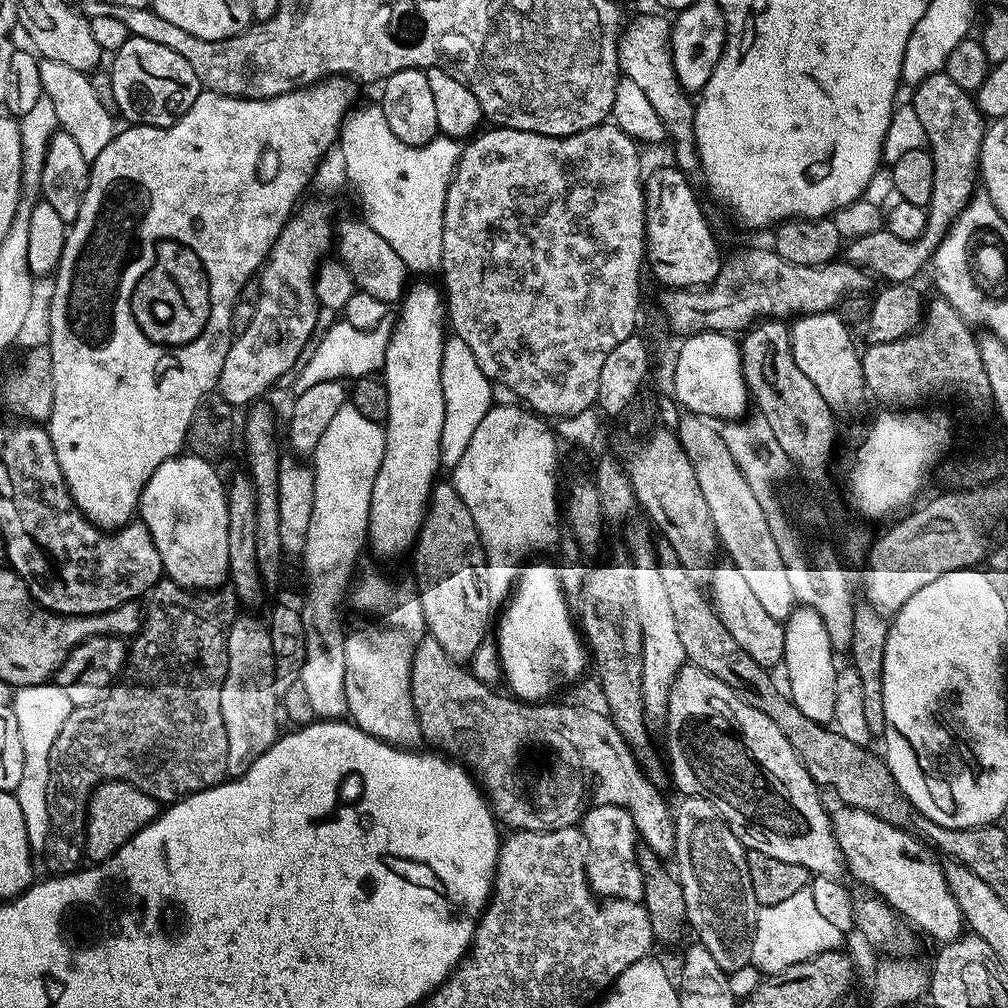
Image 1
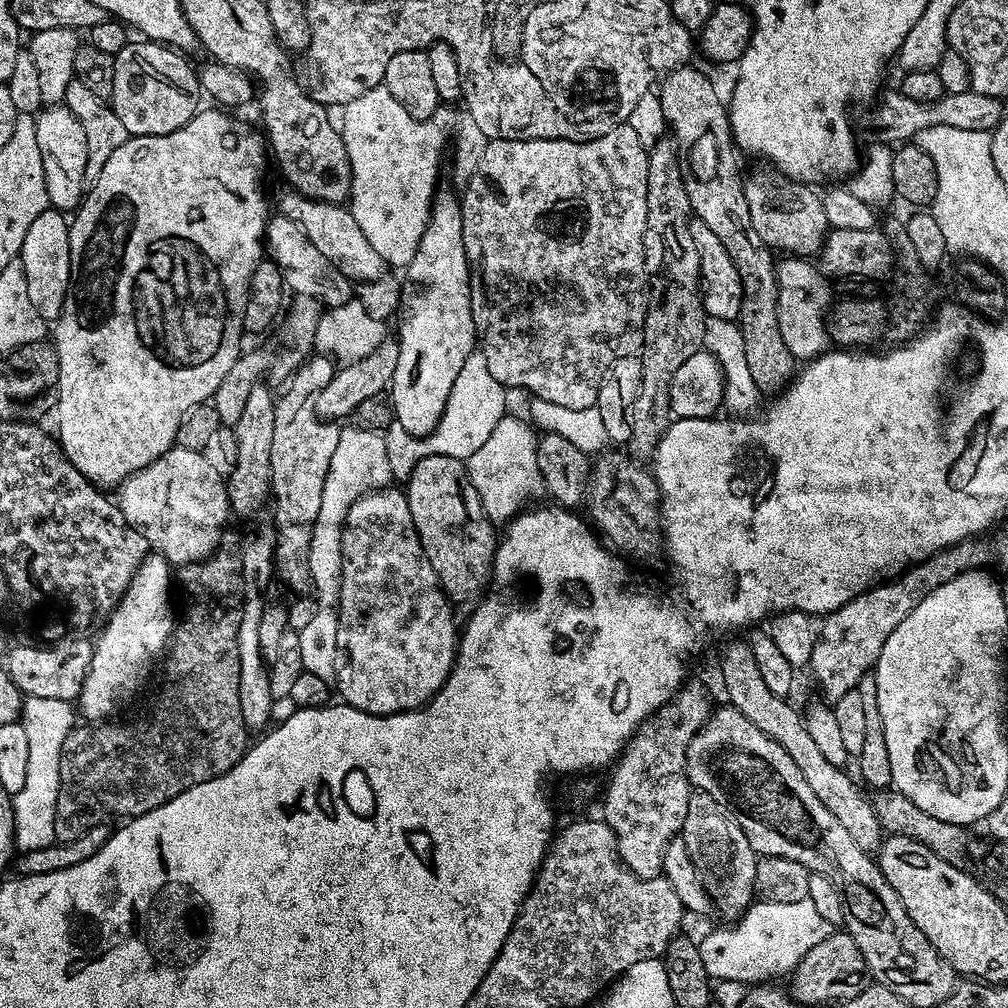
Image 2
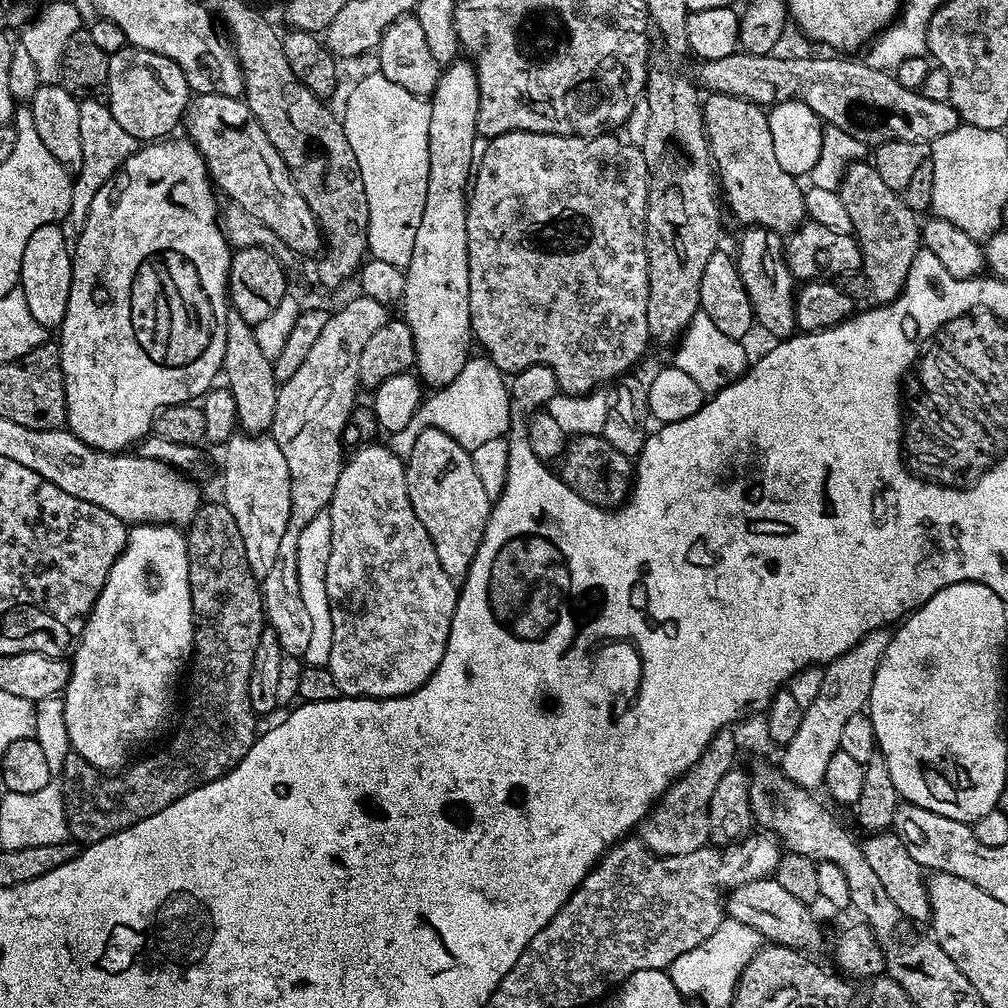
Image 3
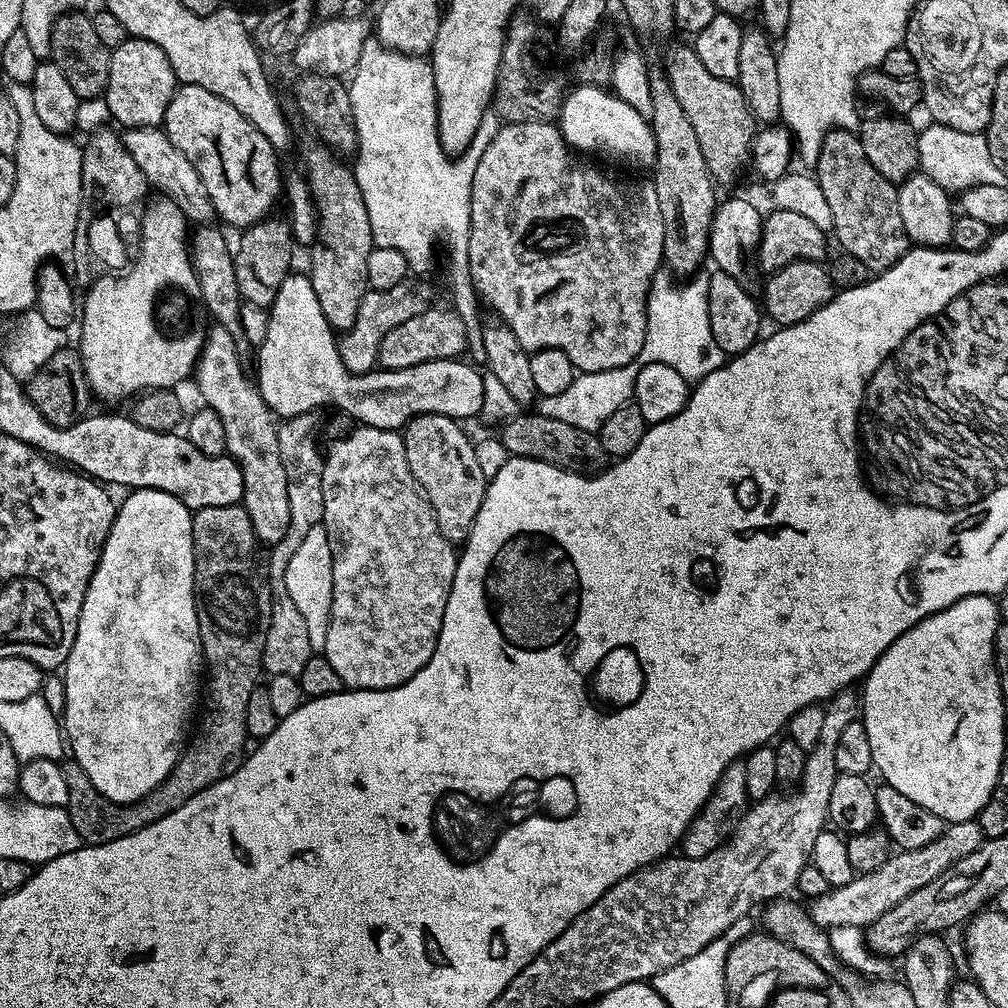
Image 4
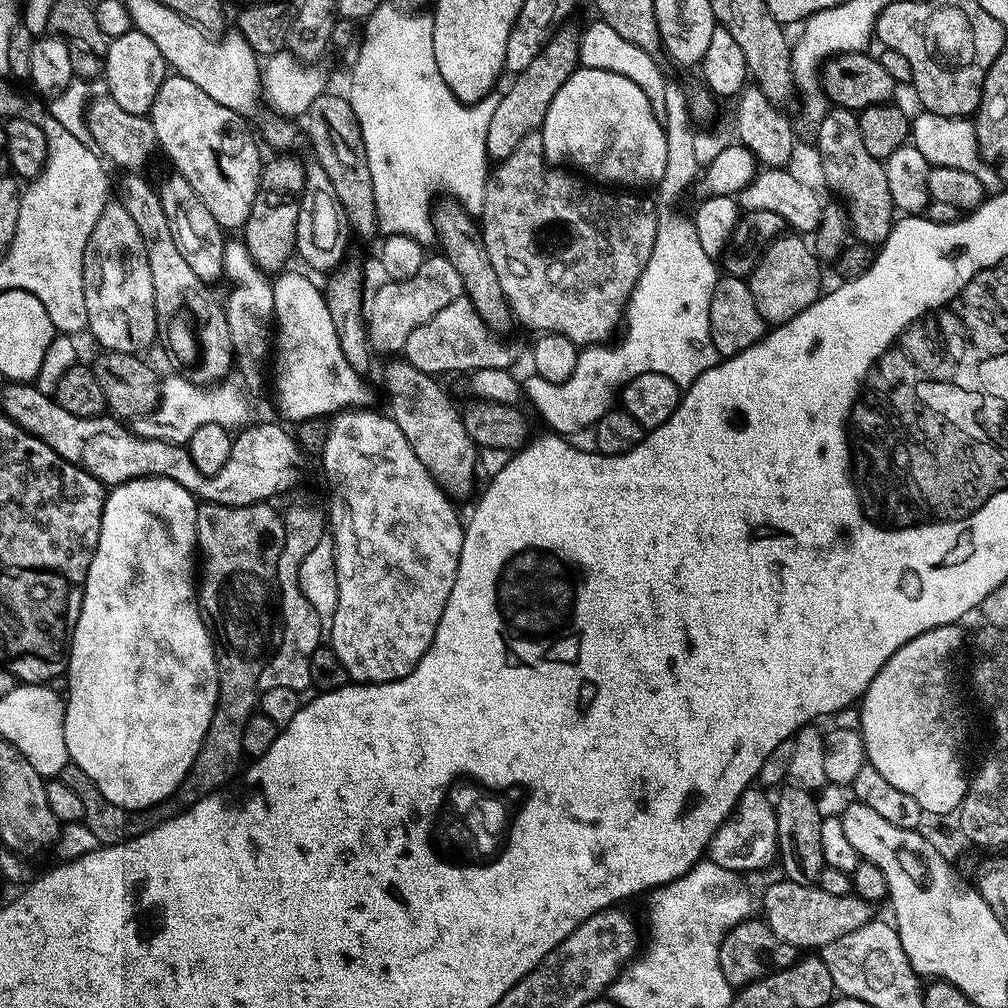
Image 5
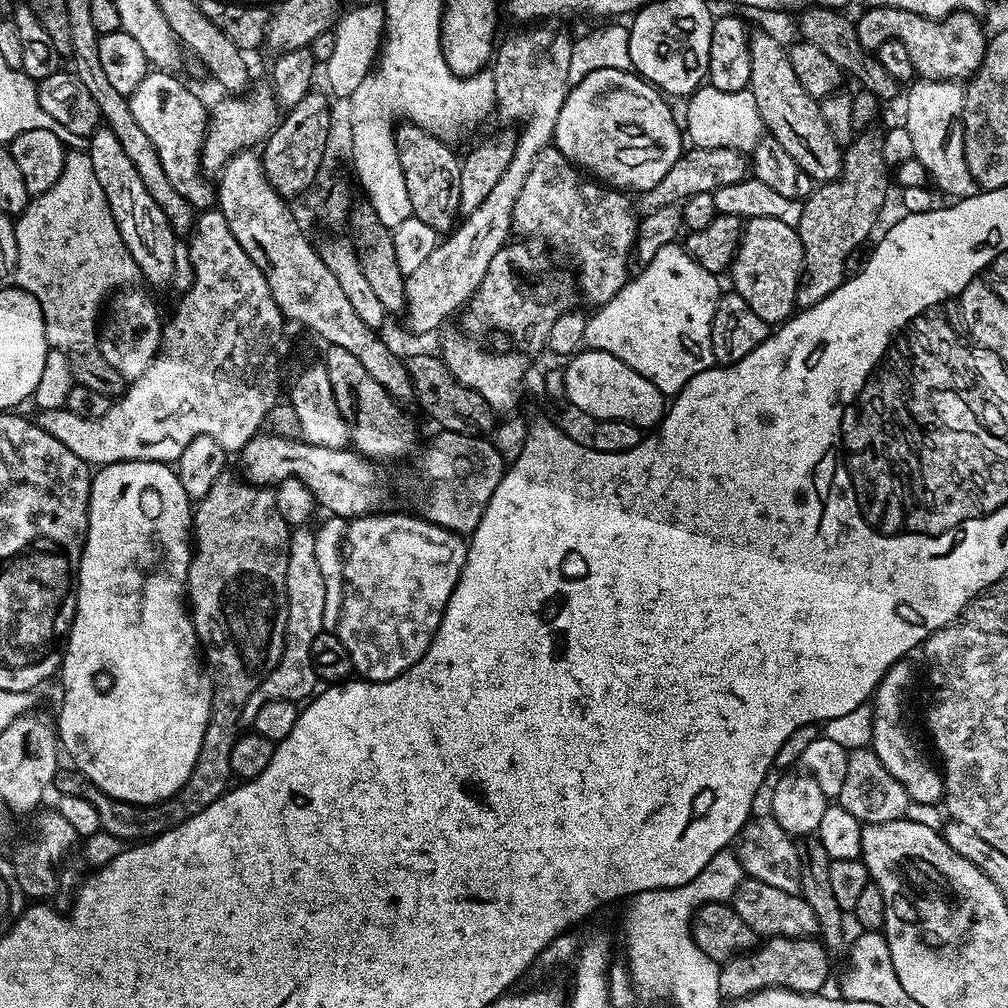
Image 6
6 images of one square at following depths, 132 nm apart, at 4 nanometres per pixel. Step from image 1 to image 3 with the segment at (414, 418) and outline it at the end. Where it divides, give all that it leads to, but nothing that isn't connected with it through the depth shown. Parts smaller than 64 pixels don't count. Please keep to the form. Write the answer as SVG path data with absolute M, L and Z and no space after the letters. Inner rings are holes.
M457 58L441 71L436 89L430 95L426 206L422 206L422 222L414 238L414 254L406 269L402 319L410 326L410 334L414 334L415 375L425 385L433 384L431 387L436 390L443 388L445 384L454 382L454 378L458 378L462 366L466 366L468 357L474 348L472 315L470 314L470 266L468 265L466 214L468 213L470 181L474 176L474 161L478 156L476 119L478 118L479 97L476 67L464 58Z

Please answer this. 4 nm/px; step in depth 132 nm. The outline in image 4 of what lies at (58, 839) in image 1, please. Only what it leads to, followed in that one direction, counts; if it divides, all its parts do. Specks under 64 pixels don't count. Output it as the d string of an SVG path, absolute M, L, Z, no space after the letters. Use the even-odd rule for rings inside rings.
M240 504L195 509L192 533L196 555L200 647L206 665L206 703L198 727L190 743L180 753L180 760L171 774L134 804L115 804L107 800L92 785L90 778L86 778L76 760L65 759L62 767L68 791L66 807L81 841L113 840L150 826L158 822L158 818L166 818L166 814L178 810L178 806L194 798L194 794L214 786L214 782L222 778L232 776L244 762L244 743L250 740L246 730L246 702L250 702L250 694L258 686L259 680L256 679L262 676L266 634L272 621L272 582L265 561L259 560L262 544L254 534L250 514Z

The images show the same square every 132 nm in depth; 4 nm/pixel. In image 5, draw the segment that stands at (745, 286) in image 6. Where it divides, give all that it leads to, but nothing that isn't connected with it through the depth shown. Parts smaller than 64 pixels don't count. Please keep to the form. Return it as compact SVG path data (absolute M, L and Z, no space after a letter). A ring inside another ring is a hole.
M781 234L768 245L760 256L751 276L747 277L750 290L764 320L772 326L790 322L802 310L806 310L822 295L820 288L820 267L822 261L816 255L813 245L803 235Z

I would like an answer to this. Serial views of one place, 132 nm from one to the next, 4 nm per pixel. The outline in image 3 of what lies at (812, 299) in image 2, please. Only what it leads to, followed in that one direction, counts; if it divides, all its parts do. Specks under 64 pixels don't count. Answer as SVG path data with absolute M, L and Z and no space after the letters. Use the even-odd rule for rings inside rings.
M748 226L743 231L740 245L734 251L734 259L742 286L750 298L755 323L776 336L772 338L787 338L797 331L794 302L798 282L792 277L790 266L786 266L785 241L781 233L771 232L769 228Z

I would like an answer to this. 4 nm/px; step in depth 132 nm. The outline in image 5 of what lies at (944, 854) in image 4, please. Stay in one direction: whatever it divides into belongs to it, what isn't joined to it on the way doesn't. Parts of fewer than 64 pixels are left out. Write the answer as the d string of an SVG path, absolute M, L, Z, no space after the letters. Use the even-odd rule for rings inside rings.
M780 878L777 884L770 885L764 892L764 923L778 934L778 938L790 942L797 950L823 950L828 943L866 926L873 919L874 908L867 900L855 894L839 896L820 887L795 884L793 880Z

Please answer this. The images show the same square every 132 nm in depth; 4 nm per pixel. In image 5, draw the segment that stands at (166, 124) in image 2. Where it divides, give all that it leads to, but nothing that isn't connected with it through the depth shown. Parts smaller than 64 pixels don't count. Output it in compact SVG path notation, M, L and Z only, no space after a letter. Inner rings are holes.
M135 30L122 34L121 36L111 37L108 41L108 52L104 56L104 75L103 83L108 83L106 88L107 95L111 96L114 102L118 102L123 110L129 114L148 116L154 106L154 98L158 98L158 90L162 82L170 74L170 65L165 60L162 50L146 34Z

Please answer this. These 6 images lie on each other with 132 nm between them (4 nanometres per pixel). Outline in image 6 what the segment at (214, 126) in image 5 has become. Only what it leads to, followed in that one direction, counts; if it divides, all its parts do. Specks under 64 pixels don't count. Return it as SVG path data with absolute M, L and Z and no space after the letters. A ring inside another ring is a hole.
M168 70L149 71L142 82L138 82L138 90L134 90L127 99L135 121L154 146L166 178L170 178L170 186L174 186L174 190L178 190L178 194L182 194L182 198L193 209L211 209L214 188L202 179L200 167L200 148L203 146L204 133L208 131L210 115L206 104L204 108L203 102L180 82L176 74Z

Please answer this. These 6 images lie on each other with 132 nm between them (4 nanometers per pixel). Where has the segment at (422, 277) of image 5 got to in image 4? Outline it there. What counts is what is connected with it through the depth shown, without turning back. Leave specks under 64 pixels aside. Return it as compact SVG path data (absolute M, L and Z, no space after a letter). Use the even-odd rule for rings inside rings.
M409 278L391 287L388 292L373 292L369 290L364 295L364 304L360 308L360 314L356 318L356 327L347 329L339 339L340 357L343 364L352 373L368 373L377 365L378 350L382 340L394 327L406 322L406 318L414 318L422 314L433 305L434 292L431 286L422 281L422 278Z

